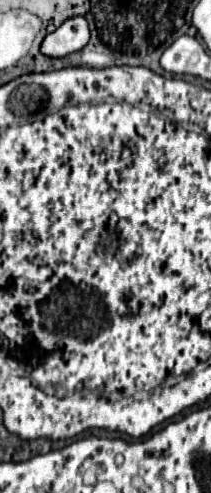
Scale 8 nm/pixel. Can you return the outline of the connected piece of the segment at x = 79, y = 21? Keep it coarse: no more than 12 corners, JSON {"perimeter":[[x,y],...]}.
{"perimeter":[[83,16],[47,34],[41,52],[63,58],[89,42]]}

